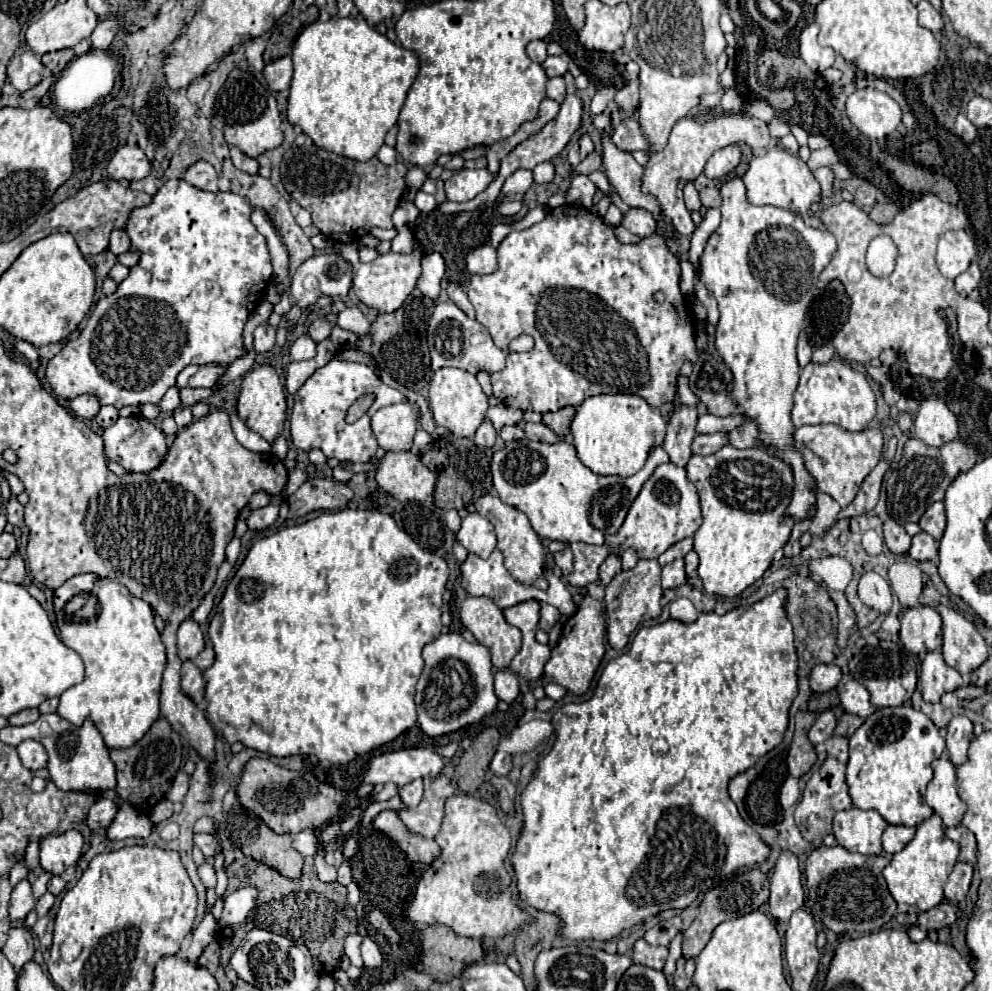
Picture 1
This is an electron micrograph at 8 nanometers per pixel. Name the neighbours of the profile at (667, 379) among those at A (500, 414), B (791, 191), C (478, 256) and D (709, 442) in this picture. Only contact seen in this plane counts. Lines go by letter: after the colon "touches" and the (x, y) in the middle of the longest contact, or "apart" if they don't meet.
A: touches (512, 407)
B: apart
C: touches (489, 273)
D: apart

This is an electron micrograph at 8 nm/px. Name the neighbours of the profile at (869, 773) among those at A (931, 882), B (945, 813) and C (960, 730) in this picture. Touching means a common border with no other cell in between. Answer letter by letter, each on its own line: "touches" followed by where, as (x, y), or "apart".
A: touches (925, 819)
B: touches (929, 782)
C: touches (945, 746)

